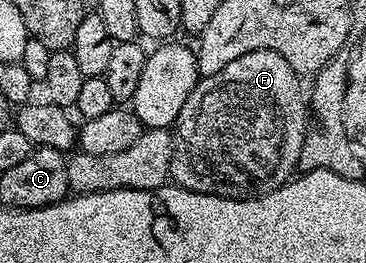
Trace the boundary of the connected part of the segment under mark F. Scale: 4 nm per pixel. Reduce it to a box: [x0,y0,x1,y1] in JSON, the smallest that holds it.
[169,50,307,200]

